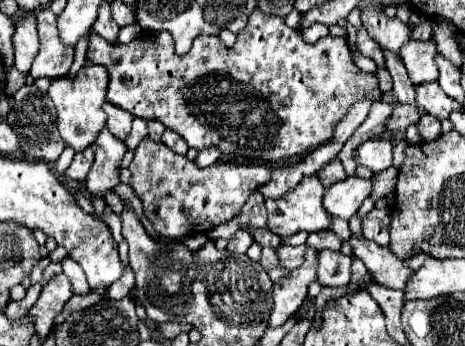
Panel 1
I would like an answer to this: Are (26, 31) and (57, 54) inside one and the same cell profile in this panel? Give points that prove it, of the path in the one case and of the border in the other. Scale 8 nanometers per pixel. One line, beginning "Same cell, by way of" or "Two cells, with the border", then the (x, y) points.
Two cells, with the border (29, 73), (32, 63), (34, 62), (36, 55), (38, 54), (40, 46), (39, 35), (37, 32), (37, 19), (35, 13)

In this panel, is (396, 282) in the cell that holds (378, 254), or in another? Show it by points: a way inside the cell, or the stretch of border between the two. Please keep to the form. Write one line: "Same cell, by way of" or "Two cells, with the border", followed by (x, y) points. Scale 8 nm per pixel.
Same cell, by way of (390, 266)

